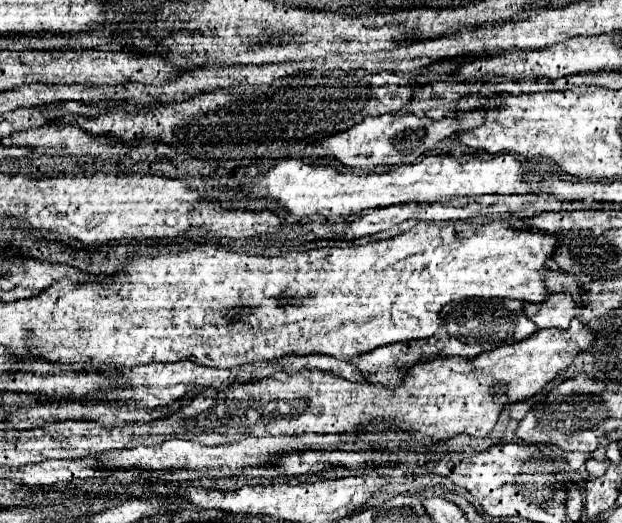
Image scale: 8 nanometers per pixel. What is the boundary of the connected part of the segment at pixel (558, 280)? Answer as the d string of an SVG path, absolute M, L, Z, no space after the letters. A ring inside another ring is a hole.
M549 270L549 274L547 274L545 280L547 280L545 284L547 284L547 292L549 292L549 294L565 292L565 294L569 294L575 302L581 300L579 294L583 294L583 290L581 290L581 284L579 284L573 276L567 276L567 274L557 272L557 270Z

